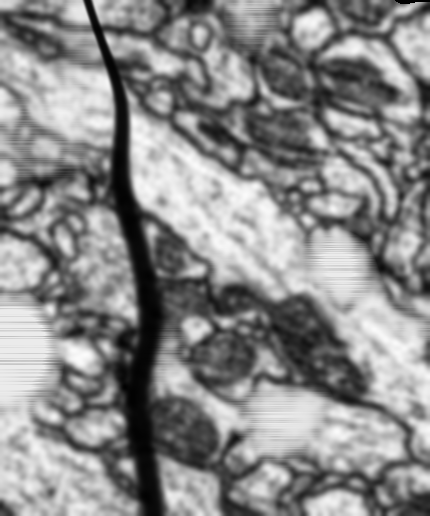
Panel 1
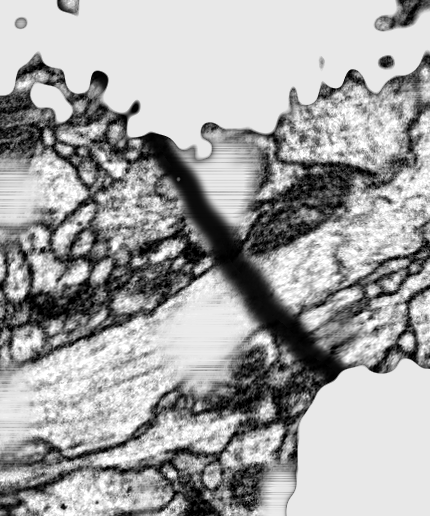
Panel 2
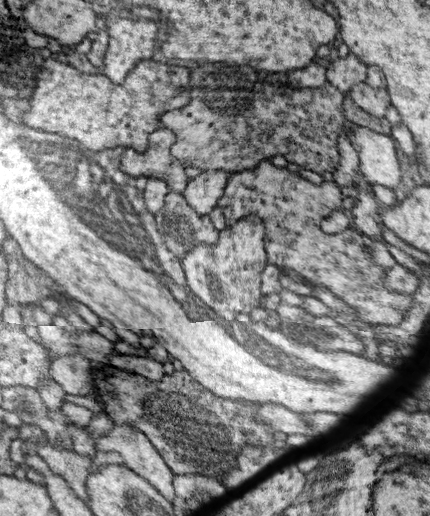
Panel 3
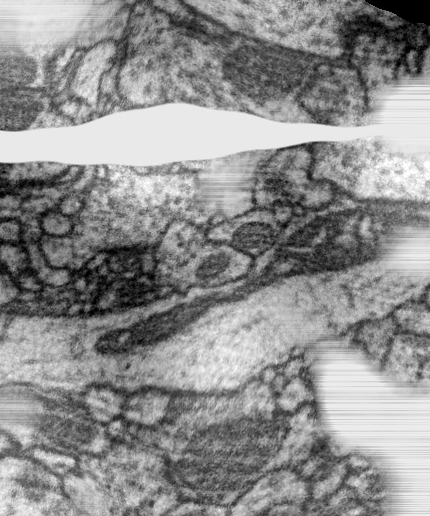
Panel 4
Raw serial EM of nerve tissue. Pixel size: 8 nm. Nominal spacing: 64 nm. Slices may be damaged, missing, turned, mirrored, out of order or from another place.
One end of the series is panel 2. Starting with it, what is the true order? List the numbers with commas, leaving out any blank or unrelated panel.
2, 1, 4, 3

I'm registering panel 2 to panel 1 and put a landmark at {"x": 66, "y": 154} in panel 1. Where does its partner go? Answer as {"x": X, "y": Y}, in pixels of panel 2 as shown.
{"x": 43, "y": 334}

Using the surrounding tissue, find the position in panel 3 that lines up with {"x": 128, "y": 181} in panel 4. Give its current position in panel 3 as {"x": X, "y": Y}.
{"x": 318, "y": 200}

